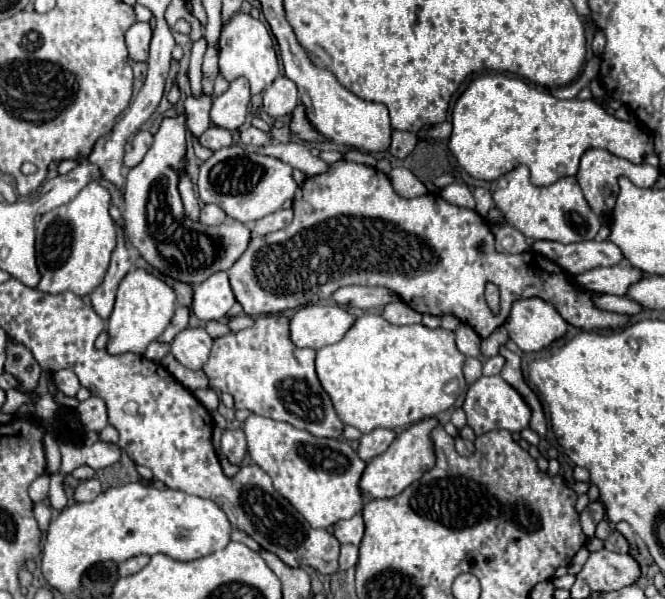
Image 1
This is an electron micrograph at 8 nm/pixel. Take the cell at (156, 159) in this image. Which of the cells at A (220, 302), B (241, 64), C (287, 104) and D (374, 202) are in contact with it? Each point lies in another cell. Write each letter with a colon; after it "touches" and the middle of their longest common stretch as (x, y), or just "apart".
A: touches (209, 277)
B: apart
C: apart
D: touches (241, 255)

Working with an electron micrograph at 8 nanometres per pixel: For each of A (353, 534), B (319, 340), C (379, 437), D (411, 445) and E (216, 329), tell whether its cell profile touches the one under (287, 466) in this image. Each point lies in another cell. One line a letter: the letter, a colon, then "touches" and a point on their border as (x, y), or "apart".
A: touches (343, 519)
B: apart
C: touches (359, 457)
D: touches (358, 482)
E: apart

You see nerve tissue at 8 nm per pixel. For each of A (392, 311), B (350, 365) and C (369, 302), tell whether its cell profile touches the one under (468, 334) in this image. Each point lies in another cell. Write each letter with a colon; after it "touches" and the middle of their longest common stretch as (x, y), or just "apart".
A: apart
B: touches (456, 345)
C: apart

